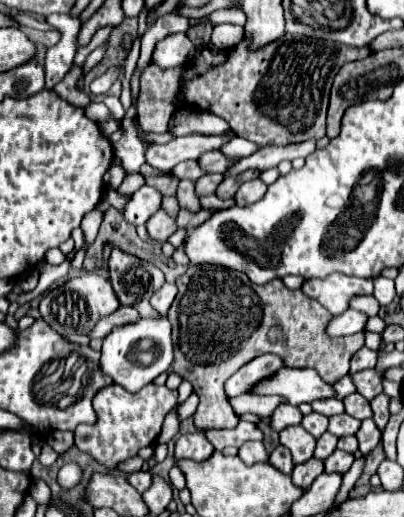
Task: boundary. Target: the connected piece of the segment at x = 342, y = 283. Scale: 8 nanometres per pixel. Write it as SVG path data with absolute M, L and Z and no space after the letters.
M331 274L323 280L305 280L301 286L305 296L313 296L317 302L321 302L331 314L341 314L349 306L349 298L355 294L371 294L373 284L367 278L351 278L343 274Z

